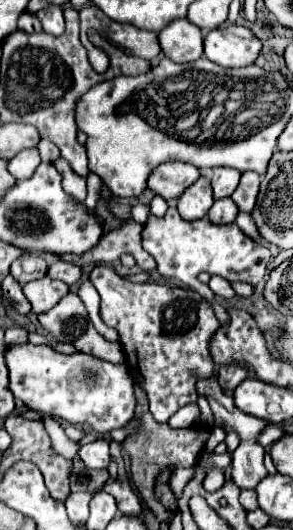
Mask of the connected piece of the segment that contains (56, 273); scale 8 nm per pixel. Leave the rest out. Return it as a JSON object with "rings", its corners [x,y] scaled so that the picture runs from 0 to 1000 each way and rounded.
{"rings":[[[188,492],[188,496],[167,500],[160,519],[174,526],[201,526],[229,538],[256,538],[276,526],[276,504],[249,500],[249,496],[229,496],[229,492]]]}

